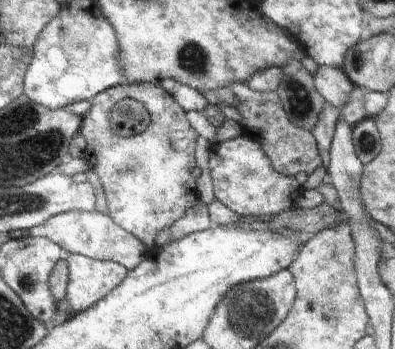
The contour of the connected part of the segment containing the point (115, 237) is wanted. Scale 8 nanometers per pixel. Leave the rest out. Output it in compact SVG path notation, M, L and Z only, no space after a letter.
M74 210L49 217L42 225L27 231L30 237L40 236L59 245L68 254L78 254L93 260L110 260L123 265L127 271L138 267L151 250L135 235L122 229L109 215L98 211Z

